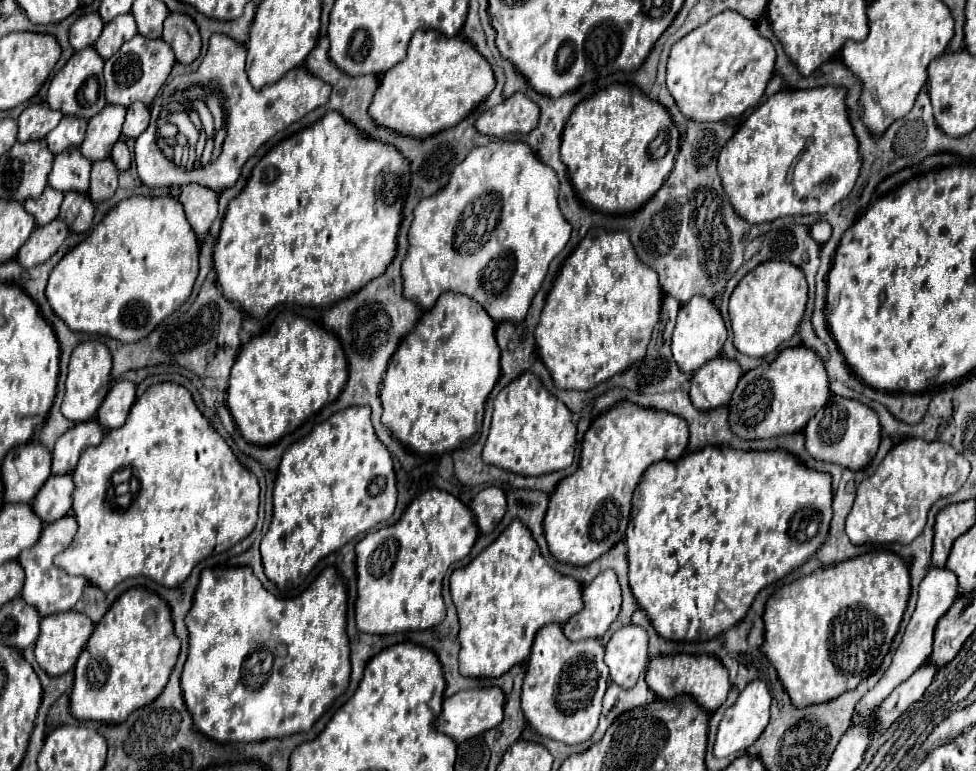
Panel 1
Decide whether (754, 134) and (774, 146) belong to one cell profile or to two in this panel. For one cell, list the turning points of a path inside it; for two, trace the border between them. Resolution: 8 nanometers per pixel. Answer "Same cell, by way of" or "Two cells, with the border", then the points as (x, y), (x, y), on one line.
Same cell, by way of (764, 139)

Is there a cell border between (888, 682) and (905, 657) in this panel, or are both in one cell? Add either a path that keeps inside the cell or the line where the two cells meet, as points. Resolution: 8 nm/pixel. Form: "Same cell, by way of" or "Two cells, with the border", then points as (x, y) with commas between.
Same cell, by way of (900, 670)

